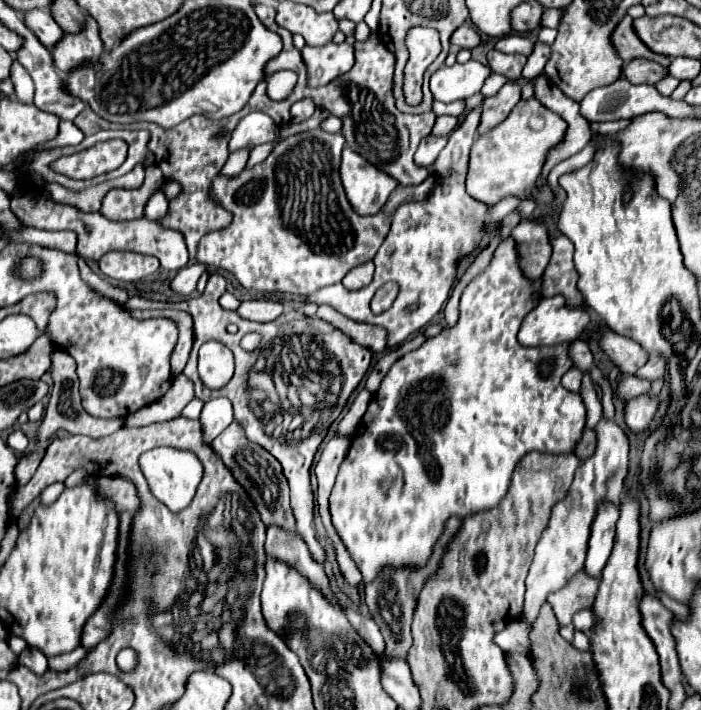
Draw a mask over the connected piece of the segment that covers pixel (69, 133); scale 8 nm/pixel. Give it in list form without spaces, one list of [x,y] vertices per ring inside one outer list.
[[[61,120],[59,122],[59,134],[57,134],[57,138],[51,140],[51,142],[45,142],[43,146],[39,146],[39,150],[51,150],[51,148],[59,148],[59,146],[75,146],[83,138],[85,138],[83,132],[73,122]]]

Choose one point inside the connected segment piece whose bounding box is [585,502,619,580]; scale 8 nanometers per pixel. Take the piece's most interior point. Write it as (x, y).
(603, 529)

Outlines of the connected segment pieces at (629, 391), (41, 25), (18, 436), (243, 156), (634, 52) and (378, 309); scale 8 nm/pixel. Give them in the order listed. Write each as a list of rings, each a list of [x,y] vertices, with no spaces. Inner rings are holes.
[[[626,375],[619,383],[616,396],[627,400],[627,398],[637,397],[643,393],[649,393],[652,382],[638,378],[634,375]]]
[[[47,8],[45,10],[29,10],[29,12],[25,12],[25,20],[27,20],[29,28],[35,32],[35,36],[47,48],[55,48],[57,42],[65,36],[65,32],[51,18],[51,12]]]
[[[21,430],[12,432],[7,439],[7,445],[16,453],[24,452],[28,443],[28,438]]]
[[[237,150],[237,152],[229,154],[229,160],[225,162],[221,174],[223,174],[223,176],[229,176],[229,178],[235,176],[235,174],[239,174],[239,172],[245,168],[247,158],[249,158],[249,150]]]
[[[625,16],[625,18],[619,22],[619,26],[615,28],[615,32],[613,32],[613,44],[615,44],[619,56],[621,56],[621,60],[623,60],[625,64],[631,62],[631,60],[635,60],[635,58],[655,60],[655,62],[659,62],[659,64],[663,64],[663,66],[669,66],[669,62],[671,62],[671,58],[665,58],[663,54],[651,52],[651,50],[643,44],[643,40],[639,40],[639,36],[635,34],[633,18],[631,18],[631,16]]]
[[[388,282],[379,288],[371,301],[371,310],[375,314],[380,314],[388,310],[398,294],[398,285]]]

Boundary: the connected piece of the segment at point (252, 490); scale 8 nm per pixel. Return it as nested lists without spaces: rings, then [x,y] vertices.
[[[233,422],[231,426],[227,426],[213,442],[211,446],[221,454],[223,462],[227,464],[227,468],[233,472],[235,480],[249,492],[257,512],[261,514],[261,520],[265,522],[265,526],[279,526],[285,528],[287,532],[293,532],[295,528],[295,518],[293,518],[293,510],[289,506],[289,486],[287,480],[283,476],[281,464],[259,444],[253,444],[247,440],[243,428],[239,426],[239,422]]]

